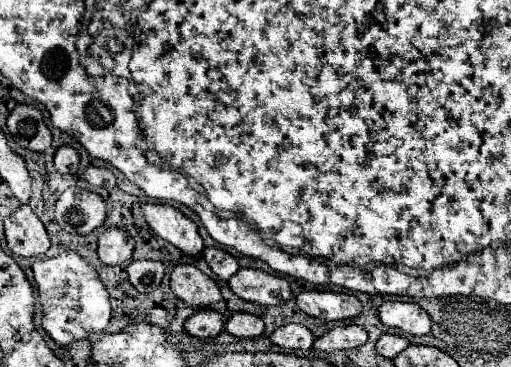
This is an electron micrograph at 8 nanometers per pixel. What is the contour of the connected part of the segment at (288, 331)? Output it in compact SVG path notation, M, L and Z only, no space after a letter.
M286 324L274 330L270 340L282 348L294 348L294 350L310 350L314 344L312 332L302 324Z

